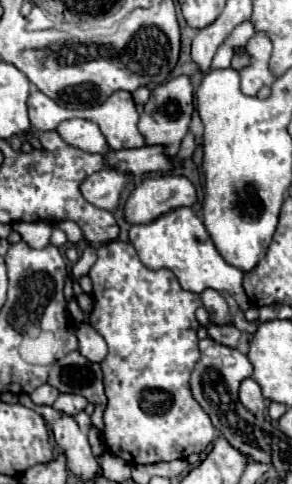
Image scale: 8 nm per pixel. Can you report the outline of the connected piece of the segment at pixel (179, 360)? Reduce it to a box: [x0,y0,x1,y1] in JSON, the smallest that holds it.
[89,241,215,465]

